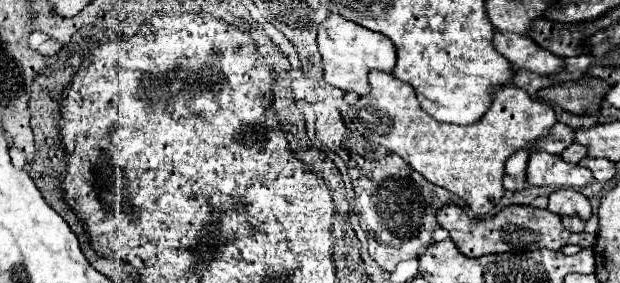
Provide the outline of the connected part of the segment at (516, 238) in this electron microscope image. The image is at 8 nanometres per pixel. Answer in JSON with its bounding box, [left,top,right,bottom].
[436,204,596,258]

